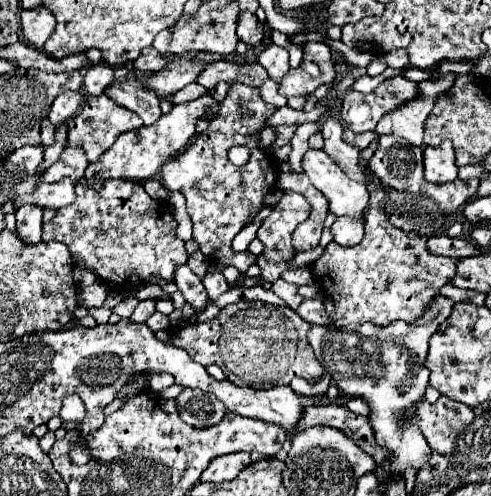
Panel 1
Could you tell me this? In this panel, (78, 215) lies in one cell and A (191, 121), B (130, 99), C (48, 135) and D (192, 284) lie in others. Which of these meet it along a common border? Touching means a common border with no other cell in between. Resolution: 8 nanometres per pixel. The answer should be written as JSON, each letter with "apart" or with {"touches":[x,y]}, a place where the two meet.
{"A":{"touches":[109,179]},"B":"apart","C":"apart","D":{"touches":[173,269]}}

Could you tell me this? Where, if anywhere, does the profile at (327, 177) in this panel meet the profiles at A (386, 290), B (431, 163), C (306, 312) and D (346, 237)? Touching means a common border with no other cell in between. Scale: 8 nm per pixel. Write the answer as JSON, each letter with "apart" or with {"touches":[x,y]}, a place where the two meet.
{"A":{"touches":[368,200]},"B":"apart","C":"apart","D":{"touches":[350,216]}}

